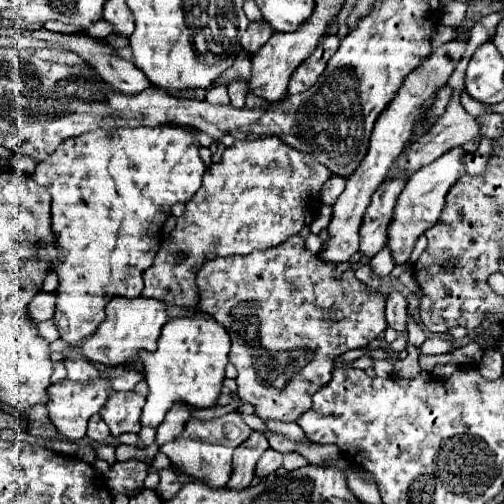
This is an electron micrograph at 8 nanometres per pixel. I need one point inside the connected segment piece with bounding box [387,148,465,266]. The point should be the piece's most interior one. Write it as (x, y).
(423, 198)

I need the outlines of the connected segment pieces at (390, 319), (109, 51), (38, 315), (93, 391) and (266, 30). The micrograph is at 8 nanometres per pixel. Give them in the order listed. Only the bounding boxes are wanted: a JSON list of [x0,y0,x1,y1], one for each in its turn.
[[385,292,407,336],[17,28,151,96],[29,292,55,324],[47,374,111,442],[241,22,273,55]]

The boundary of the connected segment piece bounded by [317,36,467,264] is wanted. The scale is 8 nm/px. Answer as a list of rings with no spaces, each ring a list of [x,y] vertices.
[[[457,36],[453,42],[447,42],[447,44],[439,46],[429,58],[425,58],[421,62],[419,68],[415,68],[407,76],[407,80],[403,82],[403,88],[393,98],[393,104],[389,104],[387,110],[383,110],[383,114],[375,122],[367,156],[363,158],[357,172],[347,180],[347,188],[343,190],[343,194],[339,196],[339,200],[333,206],[333,218],[331,218],[329,228],[327,228],[329,238],[323,242],[323,246],[321,246],[323,250],[317,252],[321,262],[329,262],[329,264],[347,262],[357,252],[357,248],[359,248],[359,228],[361,228],[361,222],[363,222],[363,210],[371,202],[371,194],[385,180],[387,168],[395,162],[395,158],[401,154],[407,140],[411,138],[411,126],[413,126],[413,120],[419,114],[421,104],[425,100],[429,100],[435,94],[435,90],[439,90],[447,82],[447,78],[455,70],[457,62],[461,60],[465,48],[467,48],[467,36]]]

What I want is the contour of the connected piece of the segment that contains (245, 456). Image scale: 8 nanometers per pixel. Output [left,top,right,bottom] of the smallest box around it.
[227,432,269,490]

